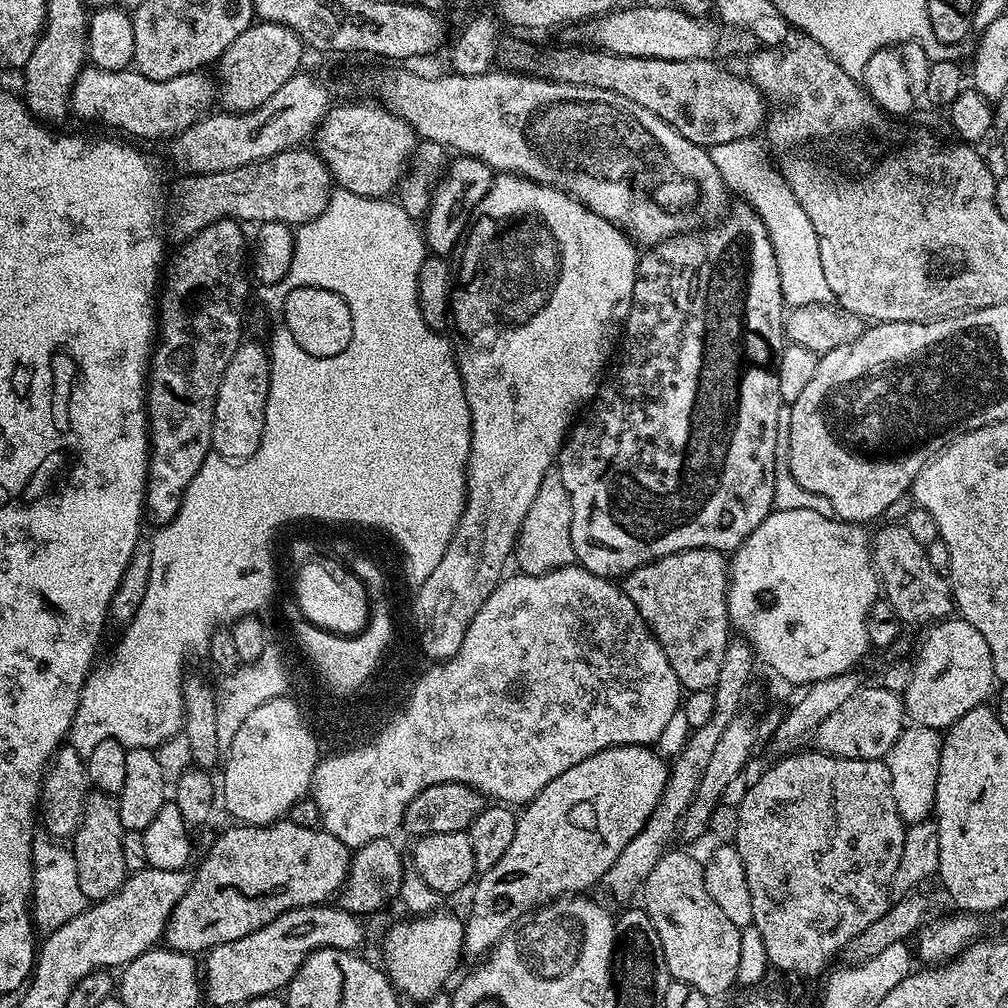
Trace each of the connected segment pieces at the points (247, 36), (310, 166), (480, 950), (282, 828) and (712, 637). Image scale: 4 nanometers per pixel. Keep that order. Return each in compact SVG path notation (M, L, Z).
M254 22L221 54L218 61L218 100L229 112L249 112L266 98L271 98L281 86L301 71L306 45L294 30L281 24Z
M301 146L299 148L291 148L285 152L279 152L274 154L270 158L265 160L259 160L253 164L247 164L246 166L238 166L234 170L226 170L225 172L205 172L203 174L188 174L183 178L184 181L176 188L176 209L171 209L170 212L170 224L172 220L172 232L177 236L177 241L183 242L190 239L191 236L195 236L196 233L200 232L207 224L213 224L215 220L222 220L225 218L235 218L237 221L245 222L244 220L253 220L256 226L262 224L269 224L270 222L282 222L283 224L289 226L299 226L310 222L311 220L316 220L318 214L322 214L322 210L326 210L328 205L328 199L332 197L334 191L334 181L332 175L328 173L328 167L324 165L324 160L320 156L317 156L315 151L309 150L307 152L307 147Z
M619 744L613 748L602 749L598 754L594 754L590 758L578 762L578 766L570 766L570 770L566 770L566 774L558 774L558 778L554 778L554 782L550 782L531 802L523 805L522 811L516 818L514 842L510 842L509 848L506 849L506 854L502 854L502 859L498 863L490 866L490 870L479 873L478 879L471 889L471 892L473 891L472 905L469 906L468 916L466 915L466 919L464 920L465 953L469 957L471 955L476 956L475 958L487 956L495 948L497 942L503 936L508 935L513 925L523 921L533 910L550 904L553 900L560 899L561 896L587 893L589 891L588 887L591 884L599 885L604 879L606 870L610 870L610 866L614 866L618 854L622 854L622 850L626 850L626 844L630 842L630 838L634 838L634 834L638 834L642 830L642 826L646 826L646 822L650 819L652 812L656 809L658 802L662 798L664 787L668 782L669 771L669 765L659 751L642 744Z
M281 818L274 824L242 824L237 823L236 828L228 828L216 841L212 844L212 849L204 856L204 861L200 864L200 869L195 869L192 885L186 890L186 894L182 894L182 898L178 902L178 906L174 906L172 917L168 920L168 925L164 928L162 937L163 943L171 948L174 952L187 952L189 954L204 954L208 949L225 944L226 942L234 942L238 938L246 938L246 934L254 934L254 930L262 930L262 926L266 926L270 922L274 922L274 918L278 918L282 914L286 914L295 908L309 908L311 904L323 904L331 901L339 893L344 886L344 881L348 878L348 867L352 865L353 853L342 842L338 842L338 838L334 838L334 834L325 832L323 827L307 828L306 826L295 825L288 818Z
M691 548L675 552L669 556L660 556L657 560L652 560L648 564L638 566L627 576L623 577L622 587L624 592L638 606L638 614L648 623L648 629L656 635L656 640L666 650L666 658L670 658L670 666L674 666L674 674L678 674L678 682L685 693L697 692L698 690L712 691L718 682L718 673L722 671L722 658L726 654L726 646L730 639L730 621L728 619L728 585L730 583L730 560L725 553L713 548Z

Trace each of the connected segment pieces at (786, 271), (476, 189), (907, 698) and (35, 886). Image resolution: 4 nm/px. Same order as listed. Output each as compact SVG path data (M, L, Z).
M749 138L722 142L708 149L708 153L714 166L718 166L718 174L722 174L725 185L741 192L744 195L741 197L762 218L774 246L785 305L801 308L810 302L829 302L832 300L832 291L822 270L822 254L818 254L818 234L814 230L814 222L806 218L806 210L802 210L798 198L794 198L781 169L771 168L764 161L765 145L760 145L758 141Z
M457 155L447 165L446 171L432 189L428 212L422 219L422 235L427 251L433 256L451 257L457 251L470 224L470 214L475 213L480 199L490 190L494 173L476 156Z
M963 617L937 621L927 632L902 692L904 712L915 727L946 730L967 711L981 707L995 689L993 654L986 638Z
M45 832L33 835L32 840L32 899L30 908L33 925L44 934L53 932L72 918L84 912L88 906L82 888L78 883L77 864L71 849Z

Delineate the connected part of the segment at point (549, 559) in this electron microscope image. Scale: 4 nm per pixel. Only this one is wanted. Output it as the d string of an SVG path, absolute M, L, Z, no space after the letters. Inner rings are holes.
M553 466L542 478L538 486L538 494L534 494L534 502L530 502L530 510L526 510L526 518L516 536L514 564L526 576L546 574L555 568L565 568L568 564L577 563L574 546L570 538L570 522L572 507L570 506L570 490L566 490L566 482L562 482L559 467Z

